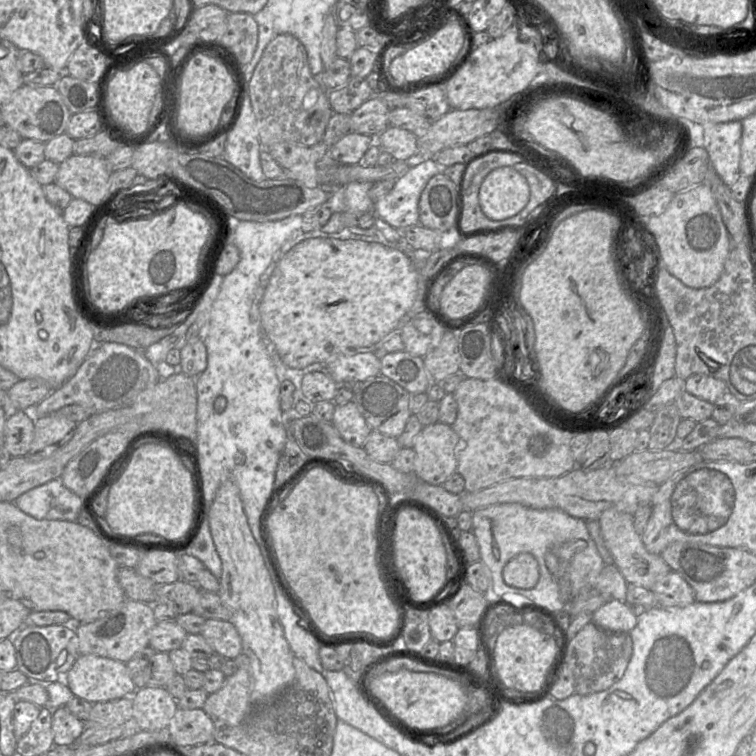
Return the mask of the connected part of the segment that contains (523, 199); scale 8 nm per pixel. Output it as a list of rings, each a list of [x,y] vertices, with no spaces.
[[[504,166],[484,178],[478,198],[483,214],[492,221],[500,221],[524,209],[530,199],[530,188],[513,166]]]

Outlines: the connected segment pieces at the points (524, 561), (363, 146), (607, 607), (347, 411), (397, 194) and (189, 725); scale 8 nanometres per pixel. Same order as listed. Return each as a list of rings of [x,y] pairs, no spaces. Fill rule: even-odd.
[[[521,553],[515,556],[503,569],[504,582],[513,588],[533,589],[538,584],[539,578],[538,561],[530,553]]]
[[[349,132],[339,139],[329,150],[331,158],[342,164],[359,164],[363,155],[375,142],[376,137]]]
[[[609,600],[592,615],[592,623],[612,632],[630,633],[637,622],[631,606],[618,600]]]
[[[353,401],[335,406],[332,424],[341,437],[354,446],[363,447],[372,432]]]
[[[435,158],[413,160],[410,168],[400,176],[393,189],[374,202],[373,215],[379,215],[395,229],[419,223],[419,199],[427,182],[442,168]]]
[[[178,708],[168,729],[171,742],[182,749],[213,742],[214,739],[213,721],[202,708]]]

